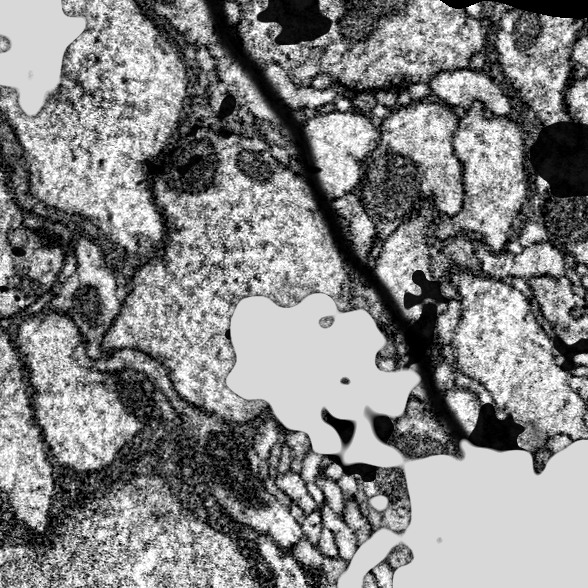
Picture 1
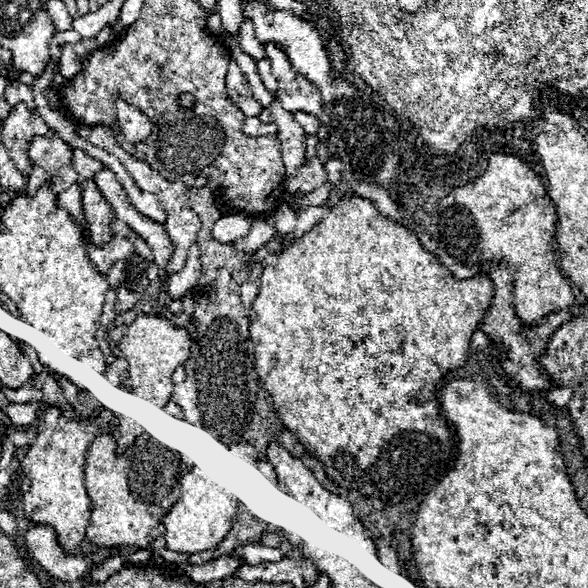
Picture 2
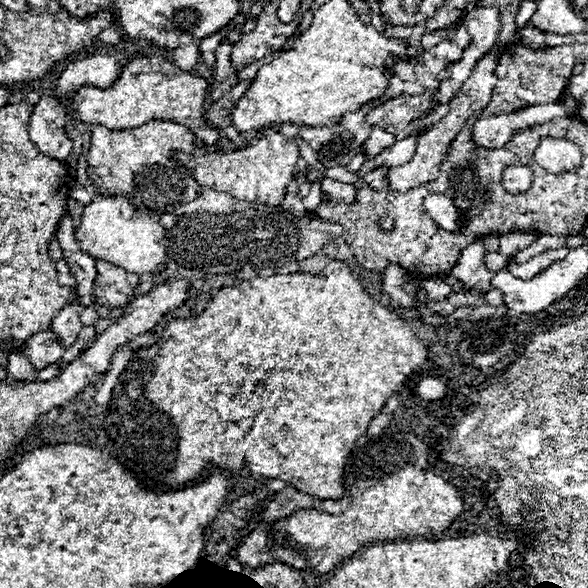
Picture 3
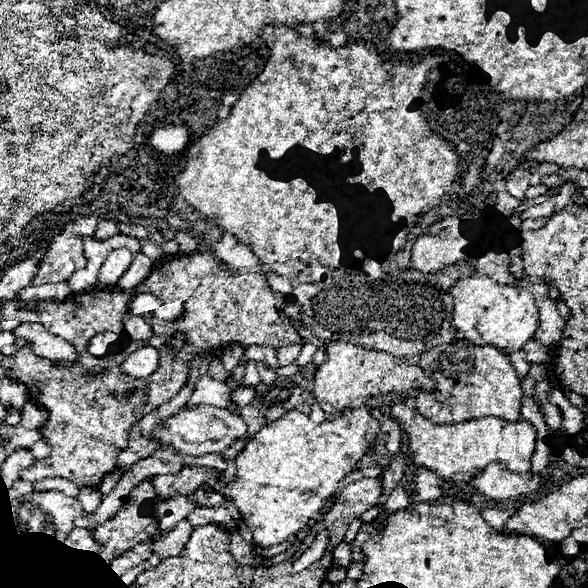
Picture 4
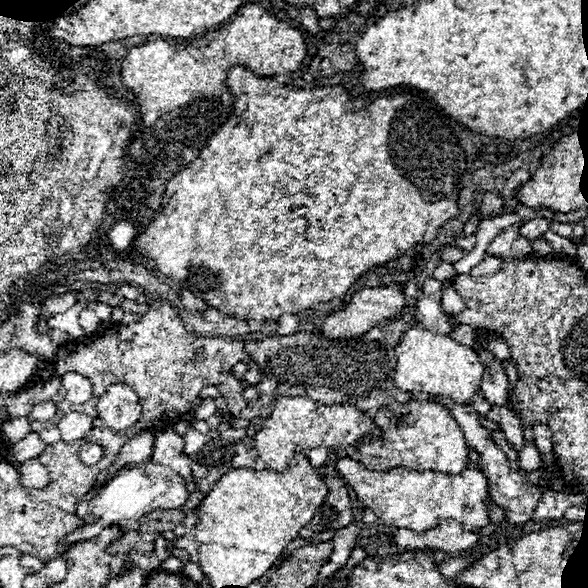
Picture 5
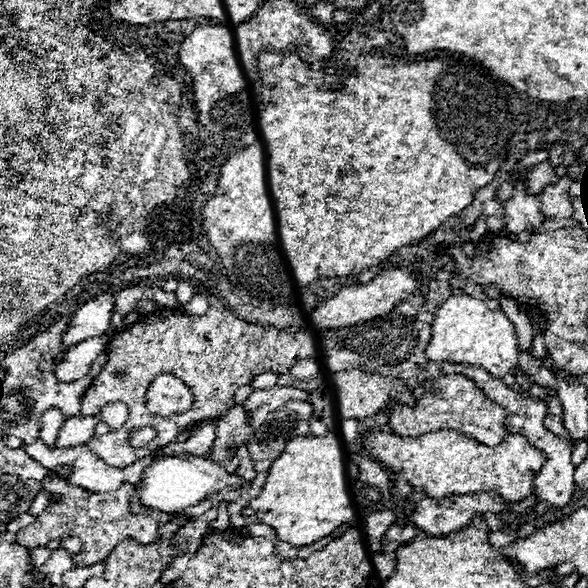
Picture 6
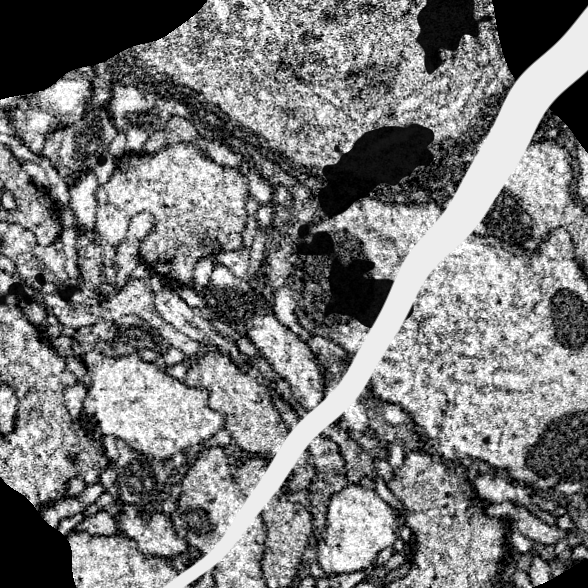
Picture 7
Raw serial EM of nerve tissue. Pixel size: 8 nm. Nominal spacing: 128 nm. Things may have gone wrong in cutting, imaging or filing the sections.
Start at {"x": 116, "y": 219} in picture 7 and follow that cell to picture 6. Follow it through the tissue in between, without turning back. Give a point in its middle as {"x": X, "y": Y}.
{"x": 214, "y": 353}

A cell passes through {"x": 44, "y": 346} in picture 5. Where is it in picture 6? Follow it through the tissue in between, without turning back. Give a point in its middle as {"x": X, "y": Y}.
{"x": 30, "y": 389}

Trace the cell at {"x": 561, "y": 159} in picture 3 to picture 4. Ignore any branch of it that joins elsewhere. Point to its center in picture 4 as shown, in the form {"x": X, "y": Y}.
{"x": 55, "y": 350}

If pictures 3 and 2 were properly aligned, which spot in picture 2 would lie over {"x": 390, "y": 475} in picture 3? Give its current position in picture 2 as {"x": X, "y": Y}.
{"x": 481, "y": 231}

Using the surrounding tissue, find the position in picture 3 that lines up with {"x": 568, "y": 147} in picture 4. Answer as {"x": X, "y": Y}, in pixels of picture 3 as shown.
{"x": 24, "y": 409}

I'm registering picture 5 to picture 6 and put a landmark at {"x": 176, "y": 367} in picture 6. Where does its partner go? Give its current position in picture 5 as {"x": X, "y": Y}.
{"x": 127, "y": 379}

